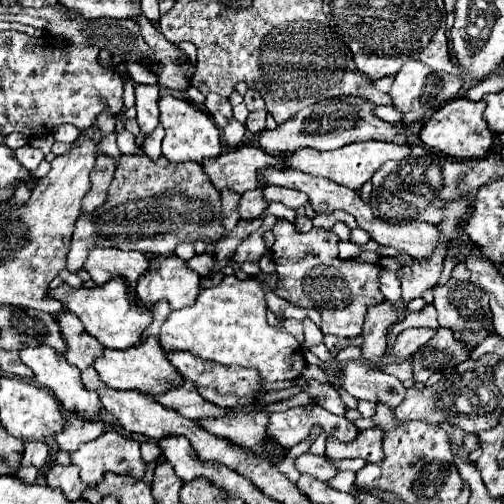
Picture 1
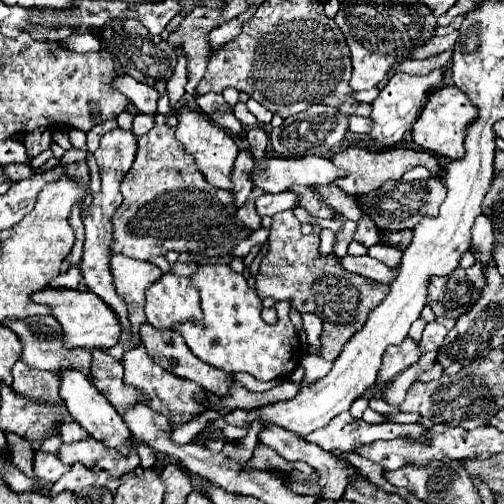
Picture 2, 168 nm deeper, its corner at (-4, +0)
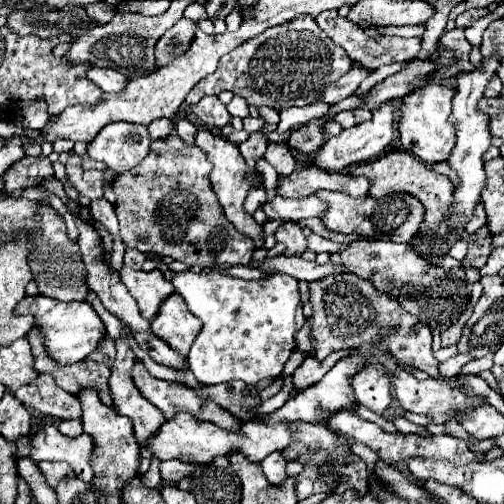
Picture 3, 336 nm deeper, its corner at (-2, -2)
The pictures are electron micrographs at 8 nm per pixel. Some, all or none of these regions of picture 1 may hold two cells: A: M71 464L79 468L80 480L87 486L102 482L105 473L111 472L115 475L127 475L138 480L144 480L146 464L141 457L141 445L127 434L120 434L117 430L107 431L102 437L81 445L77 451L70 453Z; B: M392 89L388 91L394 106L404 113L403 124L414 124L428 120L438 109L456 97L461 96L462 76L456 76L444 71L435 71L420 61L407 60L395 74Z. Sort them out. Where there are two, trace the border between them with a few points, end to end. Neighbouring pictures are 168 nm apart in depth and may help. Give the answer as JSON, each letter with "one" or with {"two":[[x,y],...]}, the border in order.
{"A":"one","B":"one"}

